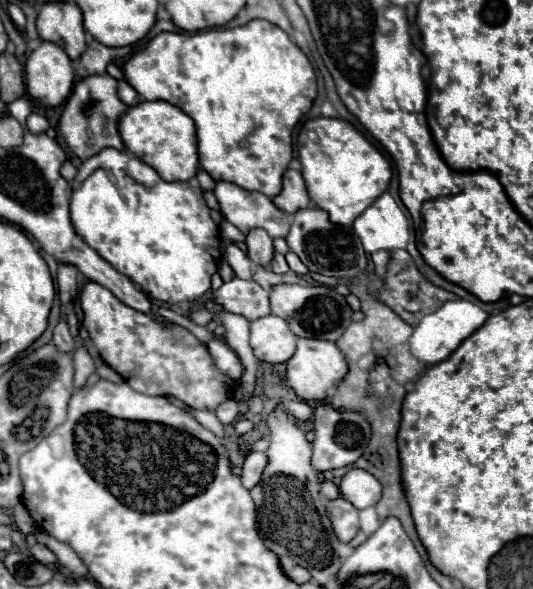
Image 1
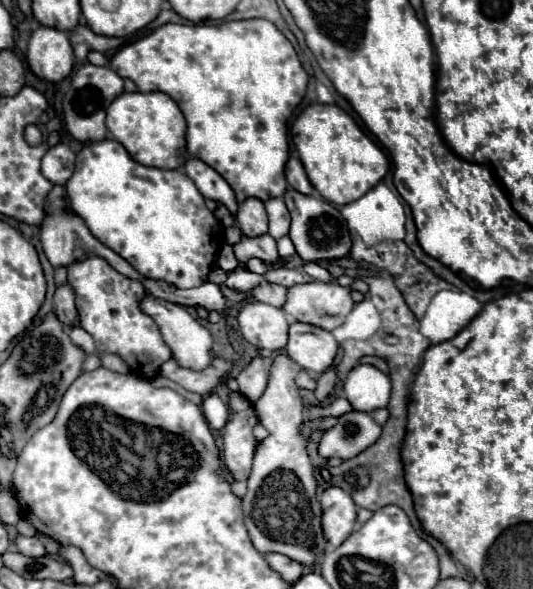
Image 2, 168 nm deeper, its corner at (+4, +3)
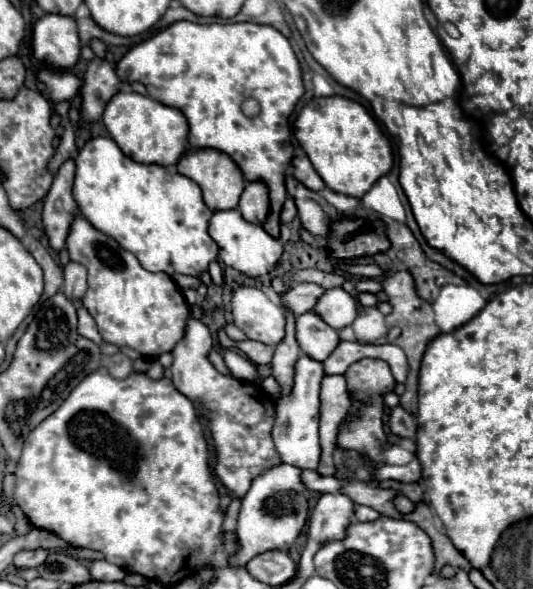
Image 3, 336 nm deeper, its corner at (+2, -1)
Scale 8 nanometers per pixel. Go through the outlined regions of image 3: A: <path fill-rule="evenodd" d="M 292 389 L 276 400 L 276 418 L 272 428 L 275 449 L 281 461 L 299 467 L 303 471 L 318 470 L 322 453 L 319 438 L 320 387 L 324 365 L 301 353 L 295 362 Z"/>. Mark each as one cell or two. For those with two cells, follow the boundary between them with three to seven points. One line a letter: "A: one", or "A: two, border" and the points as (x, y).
A: one

